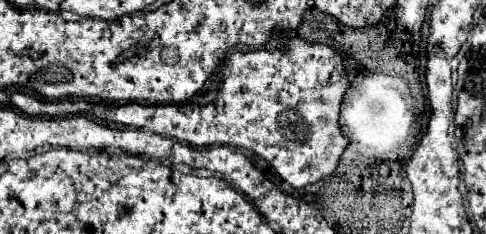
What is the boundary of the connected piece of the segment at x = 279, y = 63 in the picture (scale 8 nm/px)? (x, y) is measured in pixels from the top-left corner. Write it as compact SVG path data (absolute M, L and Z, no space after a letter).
M291 39L277 49L237 51L228 56L215 74L221 89L217 91L215 101L205 107L189 109L187 103L125 103L123 117L105 117L105 121L133 129L149 129L193 147L225 145L249 149L261 155L281 179L295 189L315 183L335 171L339 157L347 147L347 139L337 123L347 79L343 59L335 49Z

